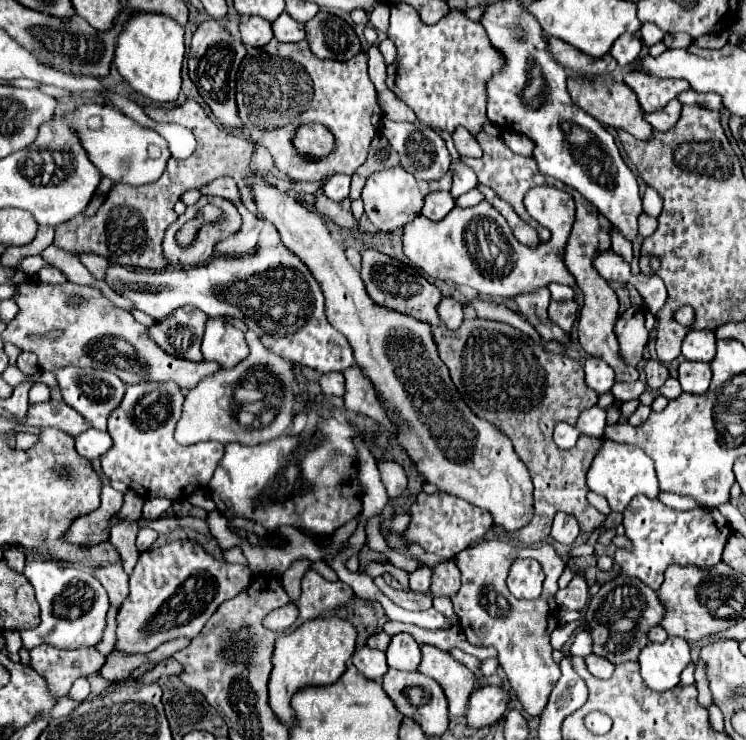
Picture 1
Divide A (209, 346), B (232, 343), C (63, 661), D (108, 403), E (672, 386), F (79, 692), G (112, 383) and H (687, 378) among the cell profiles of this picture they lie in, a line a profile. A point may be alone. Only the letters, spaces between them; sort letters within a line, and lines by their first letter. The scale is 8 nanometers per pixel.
A B
C
D G
E
F
H

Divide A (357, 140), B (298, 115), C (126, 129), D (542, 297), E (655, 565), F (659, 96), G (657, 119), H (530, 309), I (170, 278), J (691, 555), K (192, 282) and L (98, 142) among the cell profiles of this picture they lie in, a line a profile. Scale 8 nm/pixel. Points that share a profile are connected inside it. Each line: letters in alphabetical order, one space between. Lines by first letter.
A B
C L
D H
E J
F
G
I K

